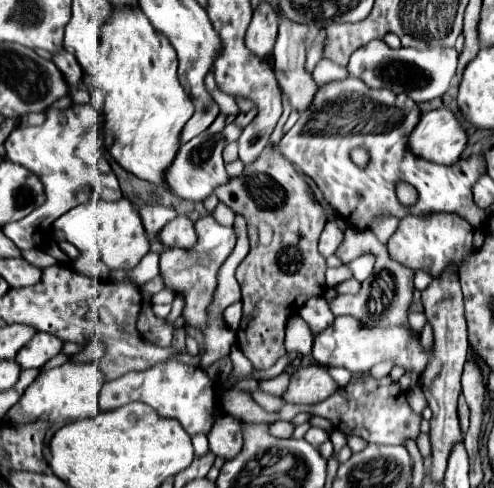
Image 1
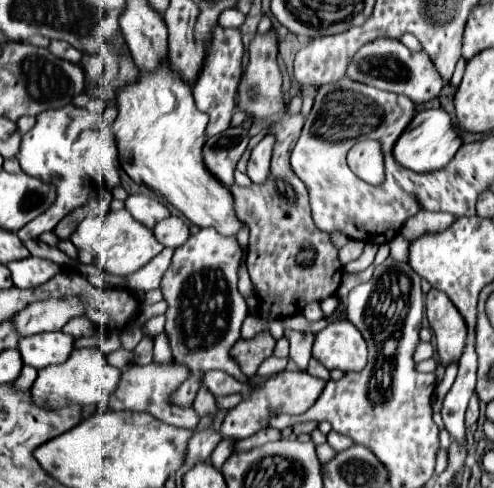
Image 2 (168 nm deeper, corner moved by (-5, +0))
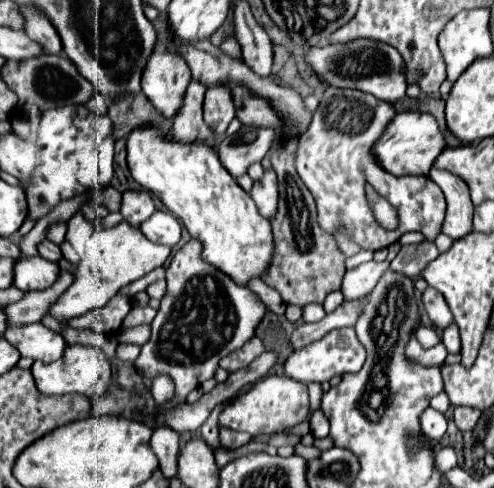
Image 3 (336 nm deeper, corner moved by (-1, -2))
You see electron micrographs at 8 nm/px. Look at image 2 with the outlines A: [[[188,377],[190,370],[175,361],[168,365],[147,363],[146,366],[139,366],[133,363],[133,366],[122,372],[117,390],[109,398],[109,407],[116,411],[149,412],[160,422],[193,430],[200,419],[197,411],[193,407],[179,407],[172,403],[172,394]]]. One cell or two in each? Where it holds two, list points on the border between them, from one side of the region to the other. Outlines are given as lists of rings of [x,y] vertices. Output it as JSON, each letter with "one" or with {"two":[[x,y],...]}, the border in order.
{"A":"one"}

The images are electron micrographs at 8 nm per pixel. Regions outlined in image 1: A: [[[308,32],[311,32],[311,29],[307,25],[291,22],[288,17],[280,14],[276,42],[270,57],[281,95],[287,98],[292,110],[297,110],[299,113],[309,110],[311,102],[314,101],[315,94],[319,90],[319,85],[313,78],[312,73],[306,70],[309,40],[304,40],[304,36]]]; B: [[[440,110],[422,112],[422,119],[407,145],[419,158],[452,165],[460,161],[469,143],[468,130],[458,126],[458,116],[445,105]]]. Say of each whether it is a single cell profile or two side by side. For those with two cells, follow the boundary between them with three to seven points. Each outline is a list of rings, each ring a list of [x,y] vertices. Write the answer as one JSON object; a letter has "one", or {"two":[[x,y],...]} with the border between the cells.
{"A":"one","B":"one"}

